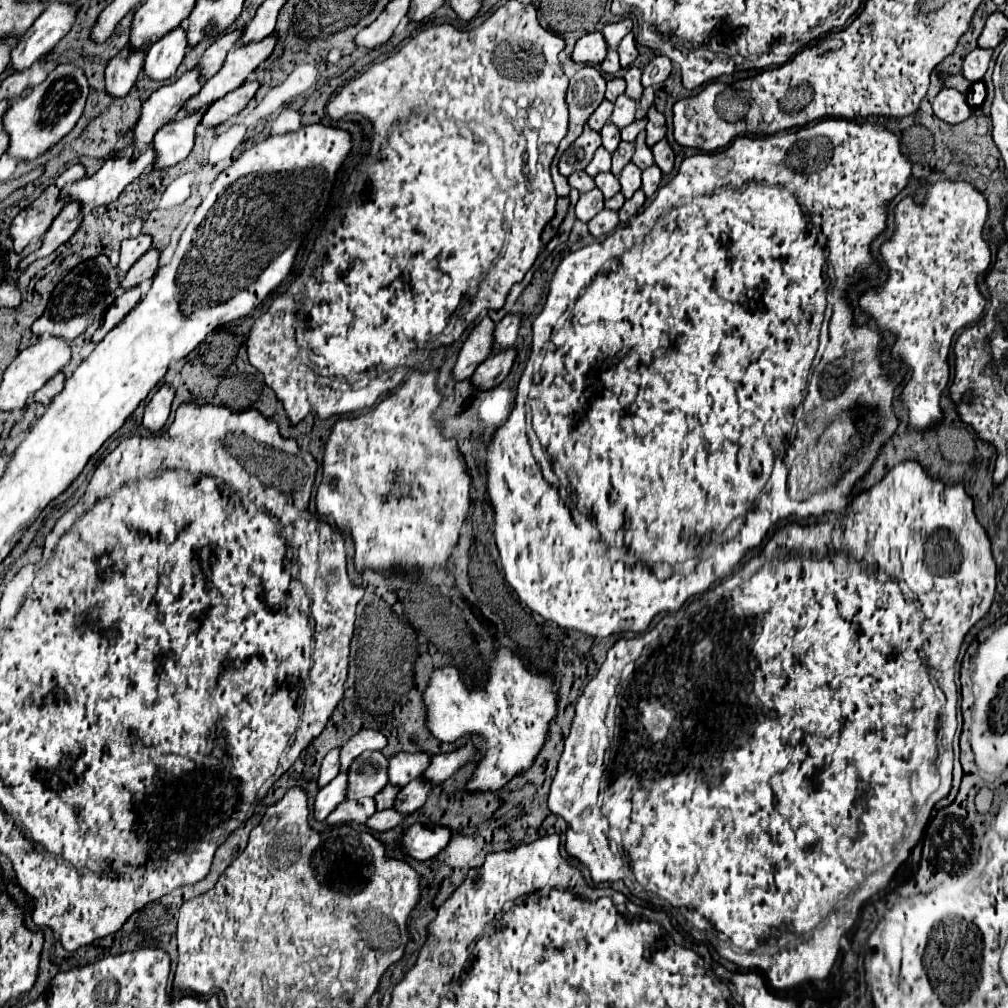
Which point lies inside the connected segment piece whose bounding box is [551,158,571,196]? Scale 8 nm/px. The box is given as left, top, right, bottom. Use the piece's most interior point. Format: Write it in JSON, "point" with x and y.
{"point":[561,186]}

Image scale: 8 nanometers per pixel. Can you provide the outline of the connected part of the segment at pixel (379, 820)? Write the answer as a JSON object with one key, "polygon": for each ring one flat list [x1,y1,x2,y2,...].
{"polygon":[[389,808,389,810,375,812,375,814,365,822,365,826,371,828,371,830,375,830,375,832,385,832,385,830,391,830,391,828,399,826,399,824,403,822,403,818,405,818,403,814,399,814,399,812,395,812,393,808]]}

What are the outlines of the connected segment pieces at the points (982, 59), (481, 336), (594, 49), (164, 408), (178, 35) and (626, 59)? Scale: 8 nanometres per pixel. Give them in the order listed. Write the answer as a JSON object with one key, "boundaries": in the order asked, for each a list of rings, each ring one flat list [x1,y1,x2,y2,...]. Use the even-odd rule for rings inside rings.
{"boundaries":[[[975,48,973,52,969,52,963,60,963,78,969,82,977,82,983,80,983,74,987,72,989,60,991,60,993,50,983,50,983,48]],[[483,318,483,322,471,330,471,334,465,340,465,344,461,346,457,362,451,370,455,382,467,380,475,372,475,368,491,354,489,350,491,350,493,328,495,328,495,324,491,322,491,318]],[[593,32,593,34,585,34,583,38,577,40,573,52,571,52,571,58,573,62,579,62,579,64,593,64,597,66,607,54,607,44,603,40,603,34,601,32]],[[161,384,159,390,153,394,153,398,149,400,149,404,145,406,145,416,143,416,143,424,151,430,151,432,159,432,171,412,171,402,175,396,175,388,171,384]],[[179,26,159,38,151,48,147,50,145,56,145,66,143,72,153,78,153,80,167,80,175,74,177,66,181,64,183,56,187,50,187,40,185,40,185,30]],[[627,34,627,36,621,40,617,52,619,52,619,60,621,60,621,66,623,66,623,68,629,68,631,62,635,62,635,58,637,58,637,48,635,48,633,34]]]}

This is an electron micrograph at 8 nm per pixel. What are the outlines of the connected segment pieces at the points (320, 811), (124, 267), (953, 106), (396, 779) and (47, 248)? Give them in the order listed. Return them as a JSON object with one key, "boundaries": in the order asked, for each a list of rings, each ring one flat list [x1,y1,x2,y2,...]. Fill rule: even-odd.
{"boundaries":[[[347,772,339,774,337,778,333,778,333,782,329,782,325,788,321,788,315,796,315,804,313,804,313,816,315,820,325,820,325,816,329,816,343,800,345,800,345,790,347,790]],[[139,234,137,238,129,238,121,242,119,250,119,272,127,274,127,270,151,248,151,238,145,234]],[[943,88,933,100,933,114,947,124,965,122,971,116,971,112,973,110,967,104,965,96,951,88]],[[397,752,389,756,389,784,403,788,405,784,423,774,423,770,429,766,429,760,431,758,423,752]],[[71,200,63,210,61,214,53,220,51,228,47,230,47,234,43,236,43,246,35,252,31,252,21,264,19,268,27,268,31,262,35,262,37,258,45,258,49,256,53,250,57,250,61,244,65,244,79,228,81,228,81,222,83,222,83,210,81,210,81,204,77,204,77,200]]]}

